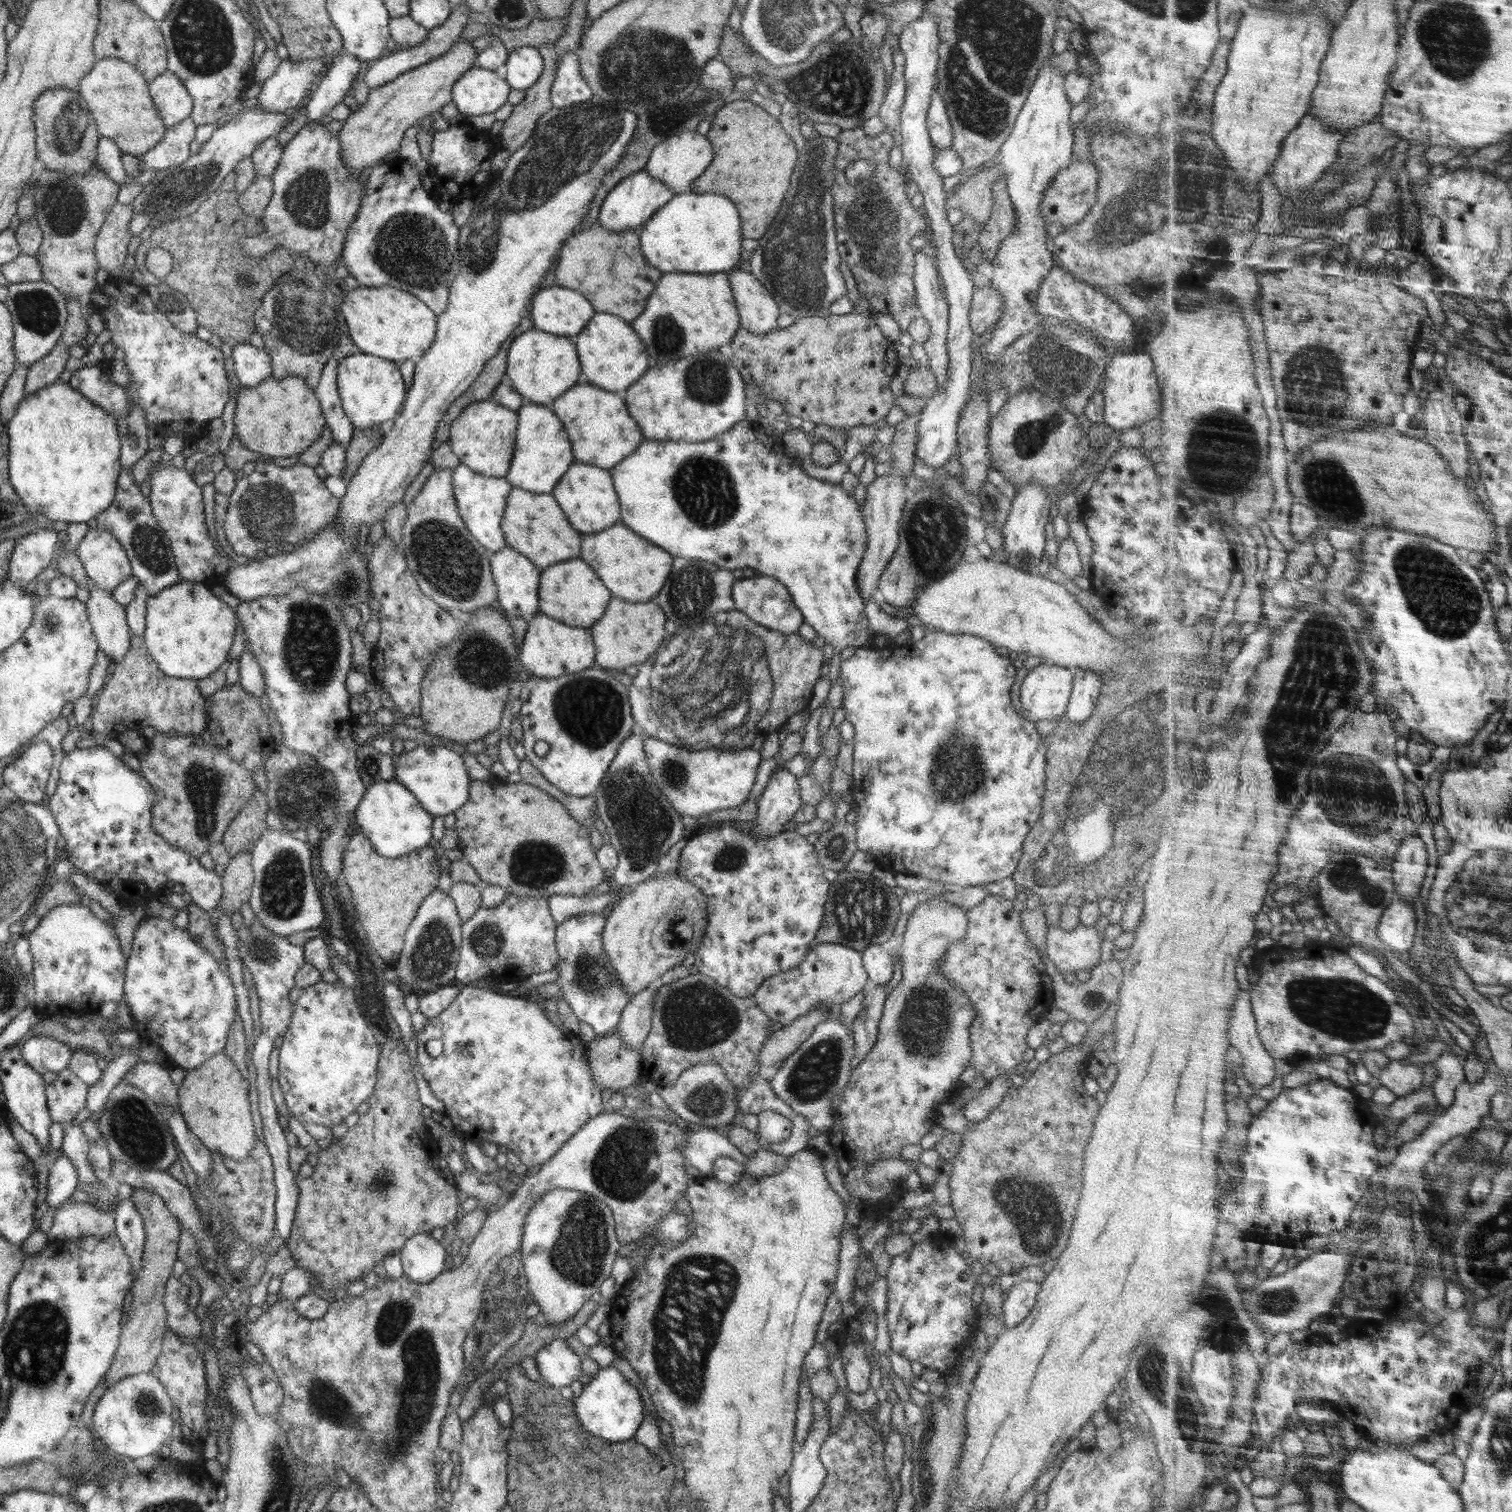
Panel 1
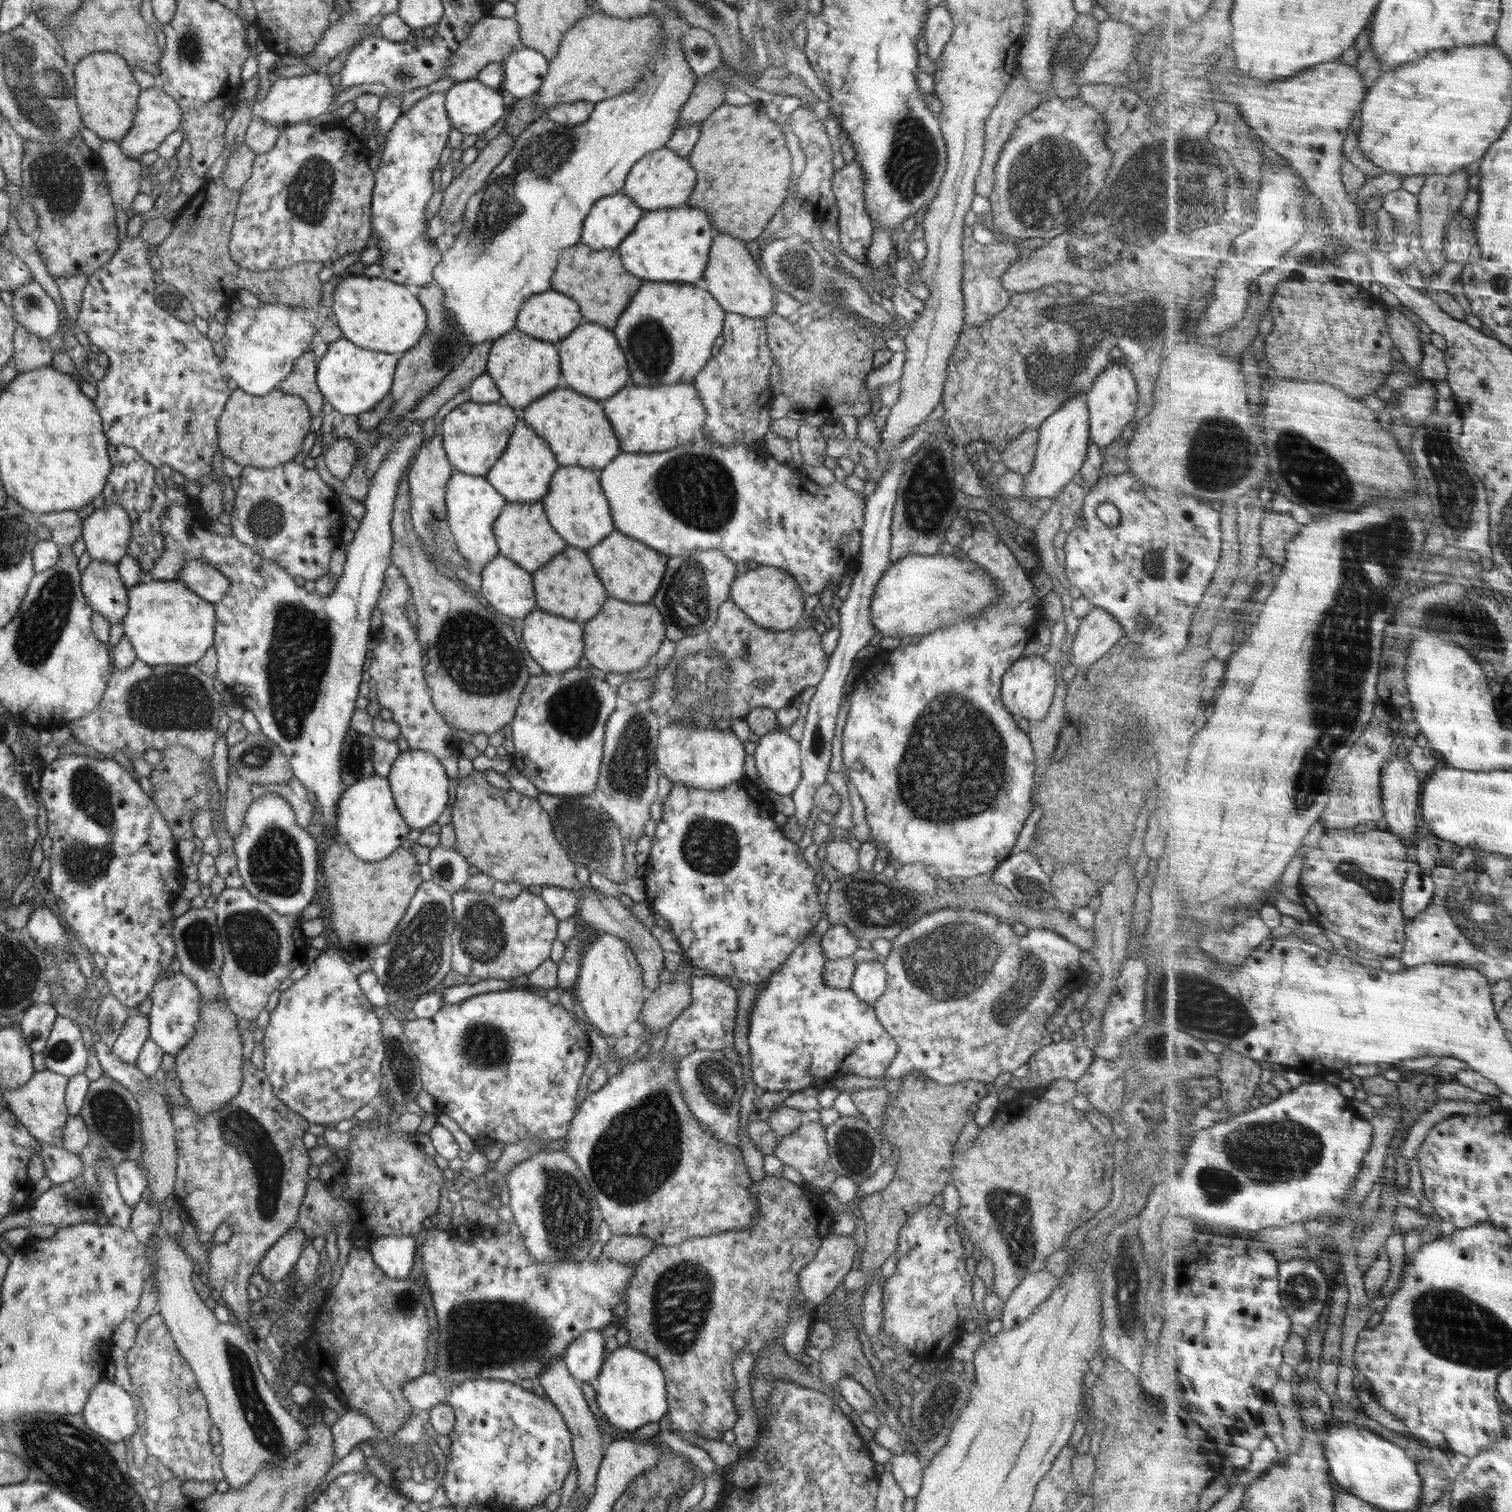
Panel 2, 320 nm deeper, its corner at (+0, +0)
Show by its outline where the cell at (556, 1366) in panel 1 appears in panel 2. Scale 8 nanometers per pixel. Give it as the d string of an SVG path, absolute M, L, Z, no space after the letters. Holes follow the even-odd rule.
M597 1330L584 1331L567 1346L562 1359L577 1382L598 1379L605 1362L604 1337Z

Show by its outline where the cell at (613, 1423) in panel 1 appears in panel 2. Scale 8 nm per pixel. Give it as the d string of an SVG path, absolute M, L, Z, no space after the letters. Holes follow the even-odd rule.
M619 1346L611 1352L605 1358L597 1380L598 1408L607 1422L620 1430L634 1434L645 1424L659 1422L669 1410L665 1376L660 1366L656 1364L655 1358L650 1358L649 1354L644 1354L634 1347Z

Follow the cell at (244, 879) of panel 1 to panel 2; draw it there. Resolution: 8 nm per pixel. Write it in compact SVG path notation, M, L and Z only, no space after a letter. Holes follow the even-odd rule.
M228 768L228 794L225 802L225 819L223 823L233 840L242 832L244 818L251 802L254 800L250 785L242 780L234 768Z

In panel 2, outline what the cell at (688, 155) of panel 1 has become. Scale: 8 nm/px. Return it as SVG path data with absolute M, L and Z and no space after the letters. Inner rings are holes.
M664 146L654 152L645 154L632 166L630 172L627 174L622 191L640 206L642 210L654 211L685 206L688 203L689 196L692 194L694 184L696 184L696 172L694 172L686 157L680 157L678 153Z

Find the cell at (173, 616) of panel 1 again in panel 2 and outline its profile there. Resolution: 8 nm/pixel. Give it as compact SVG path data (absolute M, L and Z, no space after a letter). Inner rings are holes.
M153 580L127 589L128 612L122 618L123 631L138 660L158 665L189 665L198 662L214 644L214 603L194 594L183 582Z

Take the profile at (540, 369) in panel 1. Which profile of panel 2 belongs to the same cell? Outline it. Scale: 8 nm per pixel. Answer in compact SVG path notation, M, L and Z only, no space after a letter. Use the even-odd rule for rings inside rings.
M513 329L496 338L490 346L487 373L492 377L508 407L520 412L538 397L556 389L561 375L557 344L540 341L519 329Z

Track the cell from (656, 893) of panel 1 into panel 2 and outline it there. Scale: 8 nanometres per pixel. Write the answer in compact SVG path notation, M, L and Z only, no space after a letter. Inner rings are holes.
M606 933L597 934L580 963L581 971L572 989L579 1012L602 1036L613 1041L641 1016L647 997L642 967L626 941Z

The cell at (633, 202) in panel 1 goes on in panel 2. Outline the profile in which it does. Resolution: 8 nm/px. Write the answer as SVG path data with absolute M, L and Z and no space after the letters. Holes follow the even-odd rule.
M623 191L599 198L584 219L579 242L593 250L617 248L644 212Z

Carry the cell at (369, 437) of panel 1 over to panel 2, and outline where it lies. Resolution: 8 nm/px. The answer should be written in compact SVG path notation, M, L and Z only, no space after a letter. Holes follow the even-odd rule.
M432 284L432 286L424 286L414 292L426 311L428 321L420 342L416 346L412 346L412 349L404 353L397 362L390 392L393 396L392 407L385 418L388 420L399 416L402 418L410 410L415 409L420 400L436 388L444 380L444 377L471 352L466 344L468 340L460 332L460 325L450 317L442 304L444 303L442 288L437 284Z

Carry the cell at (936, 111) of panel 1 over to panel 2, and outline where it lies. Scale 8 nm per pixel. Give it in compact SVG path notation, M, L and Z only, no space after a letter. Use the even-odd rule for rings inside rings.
M945 1L928 10L925 28L922 30L928 50L927 56L935 63L941 55L944 45L953 33L951 14L945 7Z

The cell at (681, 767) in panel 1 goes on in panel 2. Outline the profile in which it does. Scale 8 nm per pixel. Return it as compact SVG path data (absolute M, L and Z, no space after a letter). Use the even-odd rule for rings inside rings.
M668 722L661 725L656 748L656 766L672 784L698 790L722 790L745 777L745 746L733 731L713 726L689 726Z

